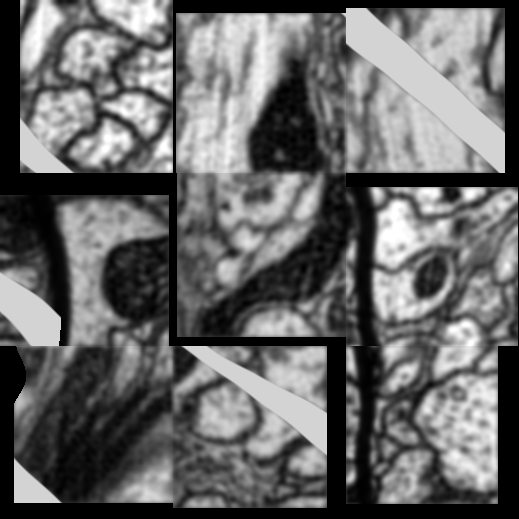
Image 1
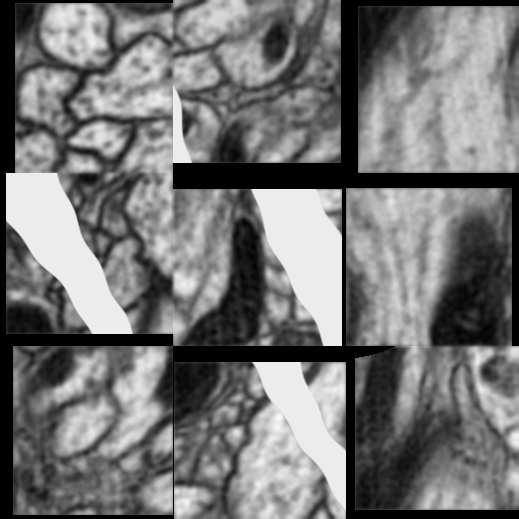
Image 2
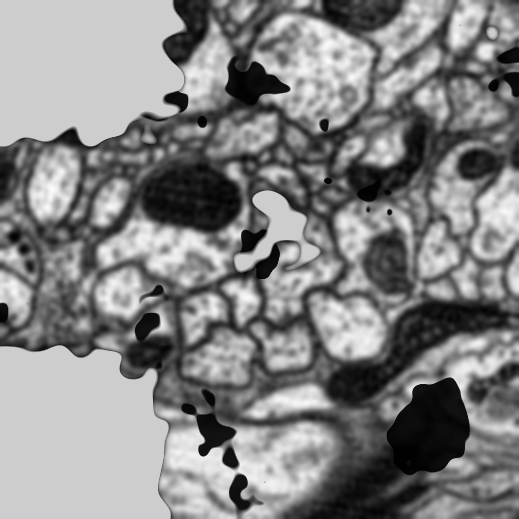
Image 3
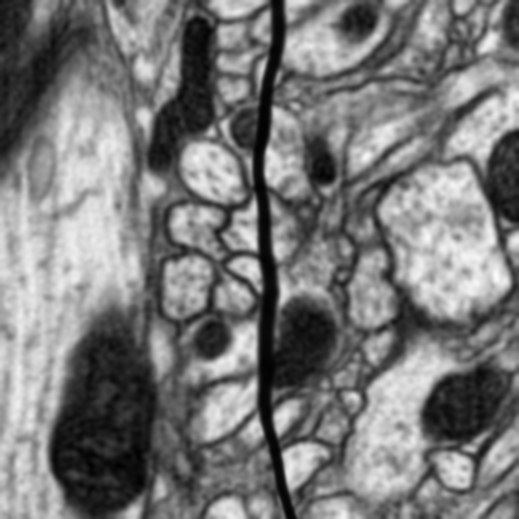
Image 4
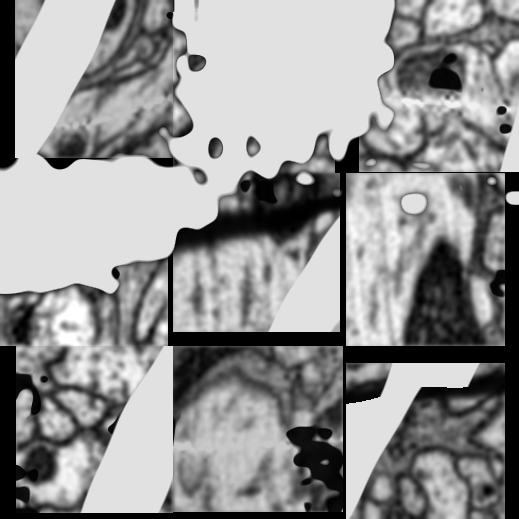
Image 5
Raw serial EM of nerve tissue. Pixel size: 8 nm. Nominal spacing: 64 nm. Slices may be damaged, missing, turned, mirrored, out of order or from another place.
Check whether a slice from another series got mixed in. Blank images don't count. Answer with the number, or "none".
none

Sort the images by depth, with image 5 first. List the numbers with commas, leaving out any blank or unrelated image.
5, 4, 2, 1, 3

